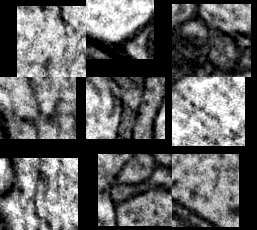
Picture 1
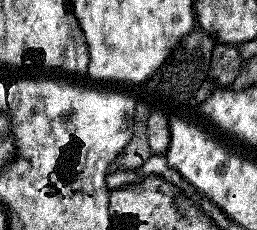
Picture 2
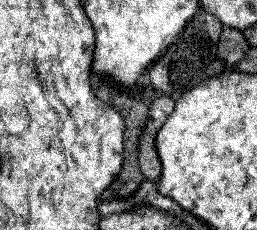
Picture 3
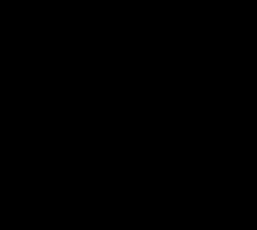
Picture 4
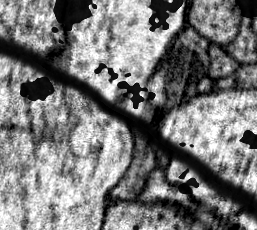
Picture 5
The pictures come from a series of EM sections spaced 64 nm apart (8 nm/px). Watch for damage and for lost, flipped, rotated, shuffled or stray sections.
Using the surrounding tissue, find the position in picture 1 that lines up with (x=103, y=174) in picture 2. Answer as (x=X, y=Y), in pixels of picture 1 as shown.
(x=107, y=191)

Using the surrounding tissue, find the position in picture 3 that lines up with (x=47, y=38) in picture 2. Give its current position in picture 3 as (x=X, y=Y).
(x=53, y=21)

